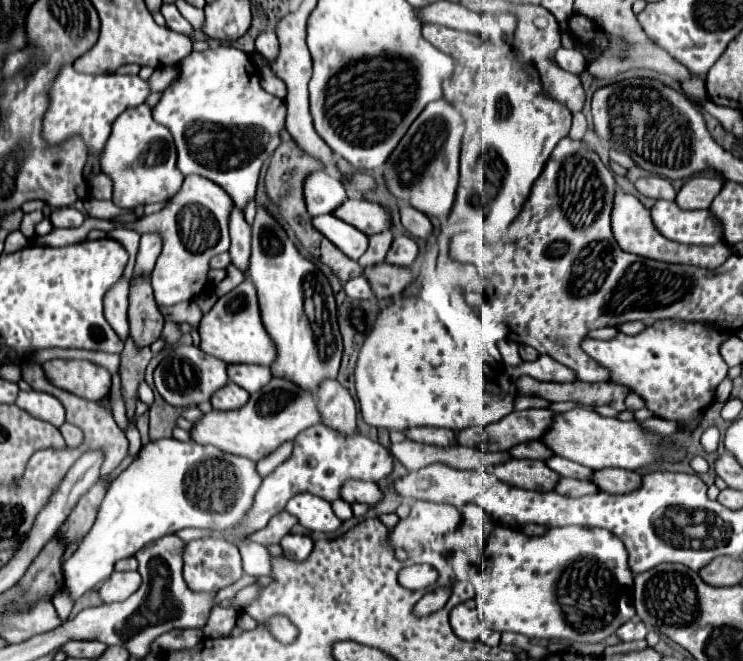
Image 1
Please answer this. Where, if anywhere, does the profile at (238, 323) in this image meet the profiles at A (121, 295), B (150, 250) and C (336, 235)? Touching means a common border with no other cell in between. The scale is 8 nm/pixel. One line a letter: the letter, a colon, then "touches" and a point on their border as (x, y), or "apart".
A: apart
B: apart
C: apart

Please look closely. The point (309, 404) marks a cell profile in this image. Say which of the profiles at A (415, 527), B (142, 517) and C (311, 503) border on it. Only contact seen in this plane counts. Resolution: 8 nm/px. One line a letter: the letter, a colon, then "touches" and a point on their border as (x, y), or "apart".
A: apart
B: touches (224, 451)
C: apart

